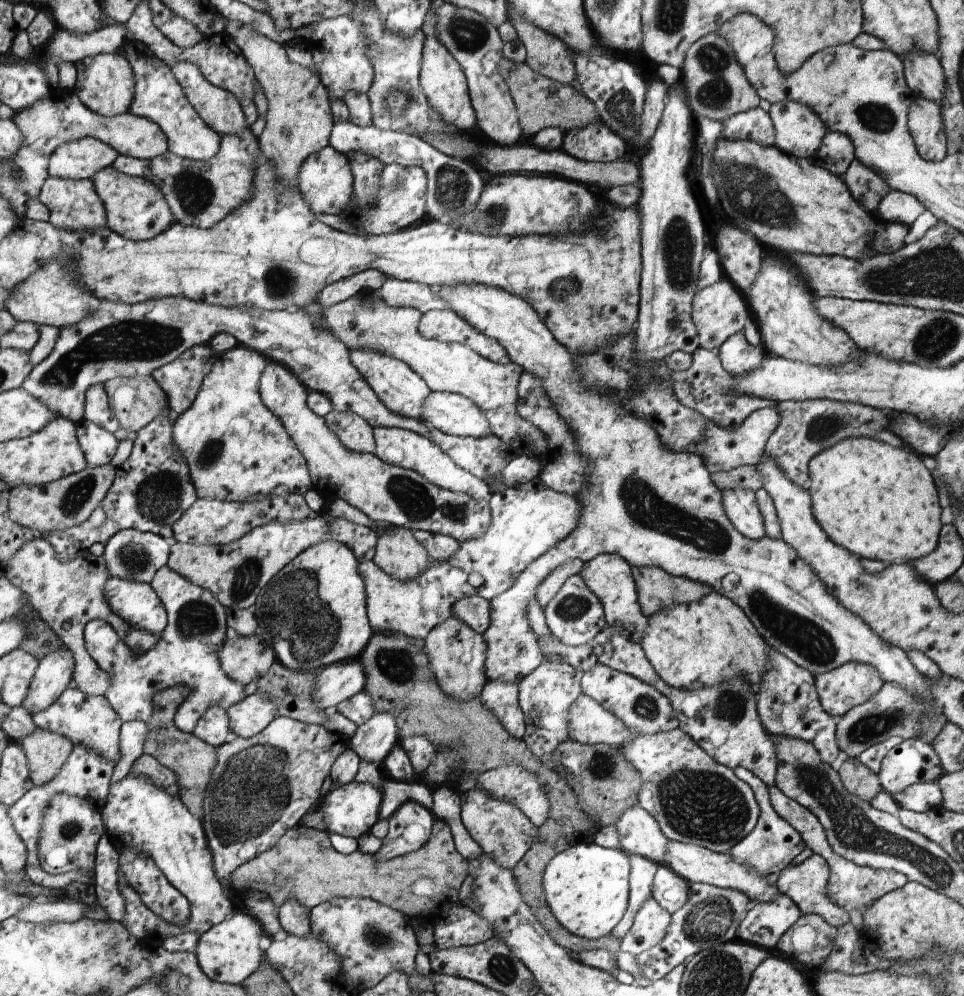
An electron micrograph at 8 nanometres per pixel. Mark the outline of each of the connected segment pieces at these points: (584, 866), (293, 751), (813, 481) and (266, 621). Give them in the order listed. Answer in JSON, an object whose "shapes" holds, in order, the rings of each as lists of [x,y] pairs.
{"shapes":[[[[593,841],[573,844],[572,848],[560,852],[547,864],[543,884],[551,911],[555,913],[564,928],[576,936],[587,939],[599,939],[610,934],[616,924],[623,919],[630,904],[631,861],[628,854],[621,849],[611,849],[596,845]]],[[[276,716],[262,732],[247,739],[236,737],[217,747],[217,761],[211,772],[210,783],[207,784],[202,820],[208,844],[211,844],[215,853],[215,869],[220,880],[230,880],[237,868],[274,847],[288,830],[301,822],[319,800],[320,788],[335,760],[350,749],[348,740],[327,731],[322,724]]],[[[848,437],[836,443],[834,446],[819,452],[816,456],[813,456],[808,461],[808,470],[809,480],[805,487],[811,496],[812,514],[816,522],[822,527],[822,530],[824,530],[828,538],[834,542],[834,544],[848,549],[858,557],[876,559],[890,565],[894,563],[908,563],[911,560],[919,559],[936,548],[939,541],[939,534],[943,527],[940,516],[942,516],[942,506],[944,502],[935,485],[935,474],[926,469],[926,466],[922,463],[922,459],[918,454],[909,453],[902,447],[892,446],[886,442],[880,441],[878,438]]],[[[324,541],[312,545],[276,575],[276,580],[264,588],[264,600],[260,600],[260,604],[254,603],[250,608],[259,628],[270,632],[268,638],[272,648],[286,668],[318,675],[331,664],[358,660],[374,634],[367,615],[366,591],[358,564],[355,554],[345,544]]]]}

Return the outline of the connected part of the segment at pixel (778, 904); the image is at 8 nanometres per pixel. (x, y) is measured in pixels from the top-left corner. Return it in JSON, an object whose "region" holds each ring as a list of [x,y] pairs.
{"region":[[[782,892],[772,900],[760,901],[752,910],[747,912],[739,924],[737,938],[745,943],[759,945],[765,949],[776,947],[779,940],[786,934],[792,924],[800,918],[800,915],[801,910],[796,906],[796,903],[786,893]]]}

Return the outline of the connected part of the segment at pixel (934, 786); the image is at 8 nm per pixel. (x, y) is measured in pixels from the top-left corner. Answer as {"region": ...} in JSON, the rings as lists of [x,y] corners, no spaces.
{"region":[[[937,781],[916,783],[894,795],[898,806],[919,813],[928,812],[929,808],[941,806],[943,799]]]}

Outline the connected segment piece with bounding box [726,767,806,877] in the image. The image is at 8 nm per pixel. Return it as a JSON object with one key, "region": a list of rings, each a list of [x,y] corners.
{"region":[[[736,767],[734,771],[754,789],[755,796],[759,801],[760,816],[751,834],[738,844],[735,844],[726,854],[732,857],[738,864],[749,866],[751,869],[755,869],[758,874],[765,877],[772,874],[772,872],[779,873],[784,871],[792,860],[806,848],[805,842],[791,823],[775,811],[769,798],[767,784],[764,784],[760,778],[747,768]]]}

